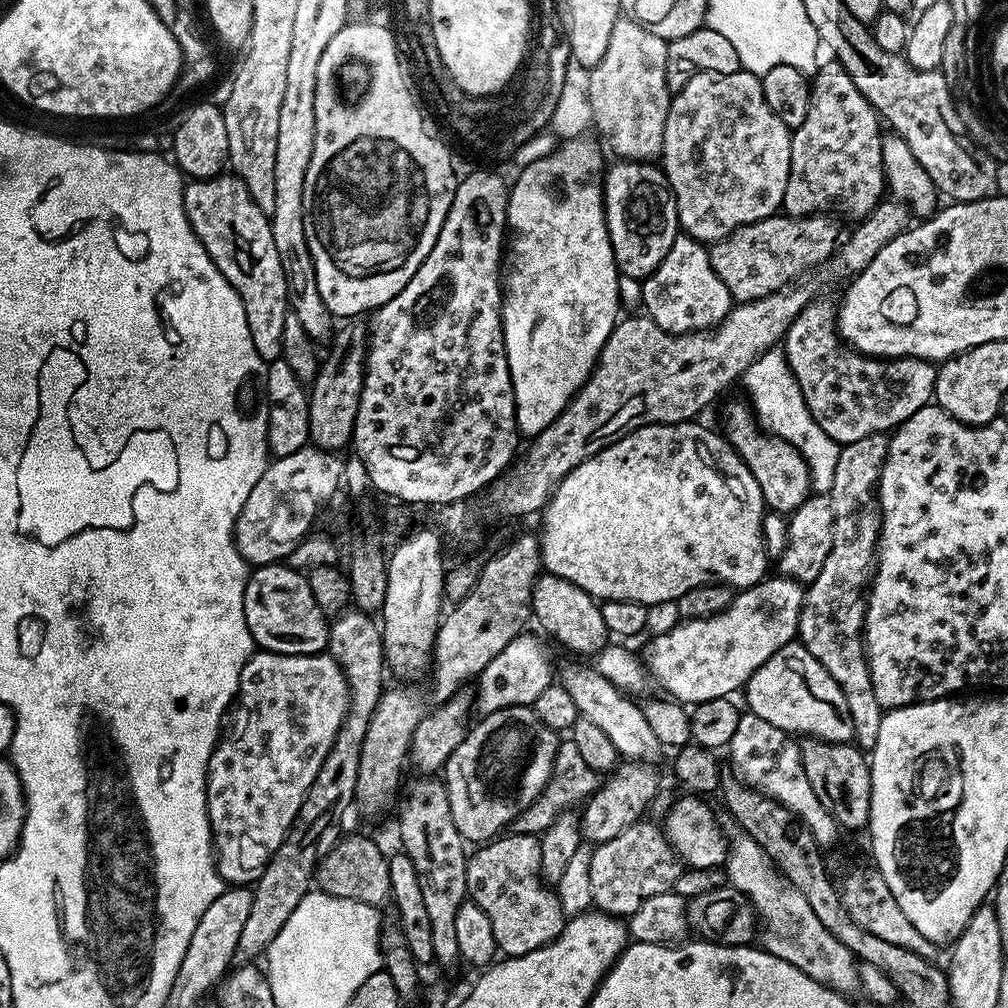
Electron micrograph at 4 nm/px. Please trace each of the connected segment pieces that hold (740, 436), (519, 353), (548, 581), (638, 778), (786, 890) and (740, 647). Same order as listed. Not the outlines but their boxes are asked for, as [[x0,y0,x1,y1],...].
[[722,399,813,514],[500,138,622,438],[531,573,610,656],[580,760,660,846],[722,834,860,994],[642,574,805,706]]

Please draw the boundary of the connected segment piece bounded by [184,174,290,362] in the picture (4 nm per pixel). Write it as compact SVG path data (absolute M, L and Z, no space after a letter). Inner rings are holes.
M235 174L212 176L208 180L192 180L184 185L184 209L196 238L202 242L206 254L222 270L226 282L234 286L242 306L246 310L246 322L250 326L250 338L254 338L254 350L258 350L261 361L271 362L281 359L282 325L286 322L288 307L288 287L286 274L282 274L282 261L278 258L278 249L274 246L272 221L269 213L250 198L250 190Z

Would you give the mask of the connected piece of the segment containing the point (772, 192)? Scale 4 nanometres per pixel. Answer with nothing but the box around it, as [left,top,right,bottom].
[662,70,793,242]

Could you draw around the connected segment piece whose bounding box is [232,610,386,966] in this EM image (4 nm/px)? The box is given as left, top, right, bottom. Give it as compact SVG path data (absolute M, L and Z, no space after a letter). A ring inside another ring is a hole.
M345 610L331 621L326 652L338 662L348 683L346 718L334 738L334 746L330 746L330 754L326 754L326 762L322 762L322 770L318 770L318 778L314 778L298 810L292 829L286 834L282 846L278 846L260 877L254 881L250 914L242 926L242 934L238 934L238 946L232 958L232 964L236 966L251 965L255 956L263 957L267 953L278 930L286 926L286 918L294 914L294 906L298 906L313 887L316 867L340 839L340 823L344 820L344 811L348 807L351 809L356 799L362 738L366 738L366 726L370 726L374 706L378 706L380 695L386 691L381 625L367 612Z

